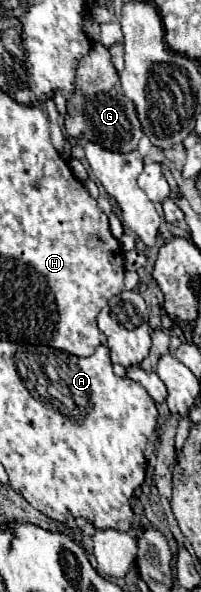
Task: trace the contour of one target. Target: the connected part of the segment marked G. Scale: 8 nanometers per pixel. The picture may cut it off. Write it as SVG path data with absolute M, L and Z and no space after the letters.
M92 43L90 53L86 53L82 61L78 61L74 97L68 99L66 109L66 131L70 137L78 139L82 133L86 133L86 137L96 141L98 145L120 153L128 153L138 147L142 125L138 121L134 103L122 93L118 71L112 63L108 47L104 47L102 43Z

